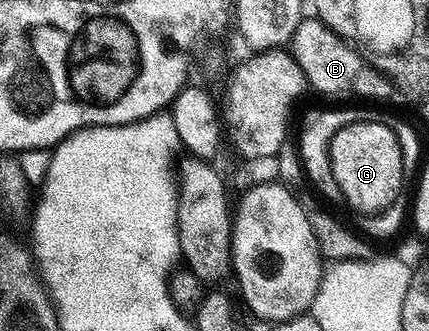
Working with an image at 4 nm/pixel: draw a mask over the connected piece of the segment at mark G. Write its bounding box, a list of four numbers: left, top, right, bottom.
[331,122,406,214]

